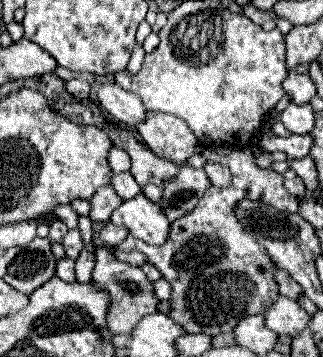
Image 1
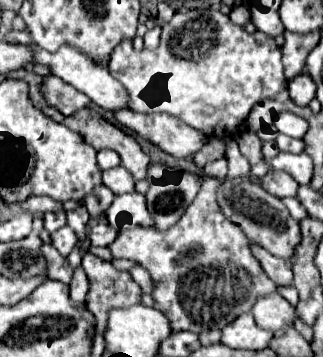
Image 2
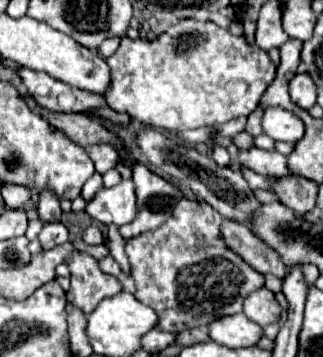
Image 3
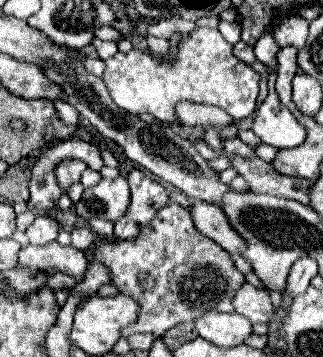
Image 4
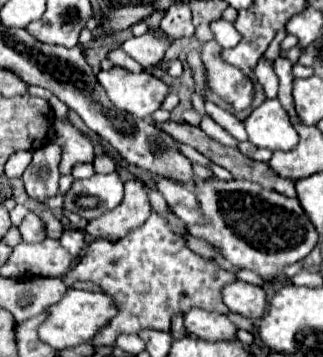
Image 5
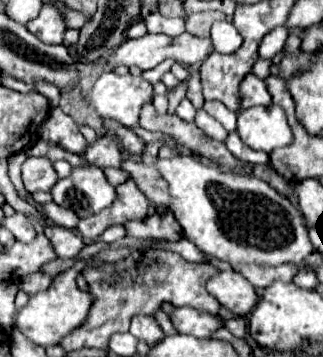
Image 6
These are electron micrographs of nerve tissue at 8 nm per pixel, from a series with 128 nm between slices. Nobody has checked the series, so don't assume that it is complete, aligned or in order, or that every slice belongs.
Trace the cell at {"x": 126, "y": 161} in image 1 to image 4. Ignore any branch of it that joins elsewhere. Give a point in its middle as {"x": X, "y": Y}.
{"x": 45, "y": 190}

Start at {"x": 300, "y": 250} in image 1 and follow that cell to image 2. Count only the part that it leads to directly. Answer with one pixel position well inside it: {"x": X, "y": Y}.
{"x": 262, "y": 217}

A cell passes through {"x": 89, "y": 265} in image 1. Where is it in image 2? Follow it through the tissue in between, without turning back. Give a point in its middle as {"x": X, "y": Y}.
{"x": 78, "y": 288}

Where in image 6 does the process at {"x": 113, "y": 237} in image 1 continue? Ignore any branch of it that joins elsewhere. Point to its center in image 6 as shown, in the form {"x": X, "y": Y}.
{"x": 67, "y": 244}

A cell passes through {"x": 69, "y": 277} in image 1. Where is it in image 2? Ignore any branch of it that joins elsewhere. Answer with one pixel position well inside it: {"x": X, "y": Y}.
{"x": 58, "y": 270}

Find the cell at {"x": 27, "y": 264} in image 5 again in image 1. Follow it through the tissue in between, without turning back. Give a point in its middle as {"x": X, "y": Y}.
{"x": 132, "y": 298}

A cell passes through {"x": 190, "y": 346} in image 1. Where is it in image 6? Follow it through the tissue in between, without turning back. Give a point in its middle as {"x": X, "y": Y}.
{"x": 124, "y": 345}

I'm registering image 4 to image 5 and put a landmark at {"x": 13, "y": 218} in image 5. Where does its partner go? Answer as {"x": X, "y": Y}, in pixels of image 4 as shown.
{"x": 13, "y": 218}

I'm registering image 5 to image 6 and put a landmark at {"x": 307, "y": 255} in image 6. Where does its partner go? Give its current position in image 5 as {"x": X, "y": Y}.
{"x": 307, "y": 255}

